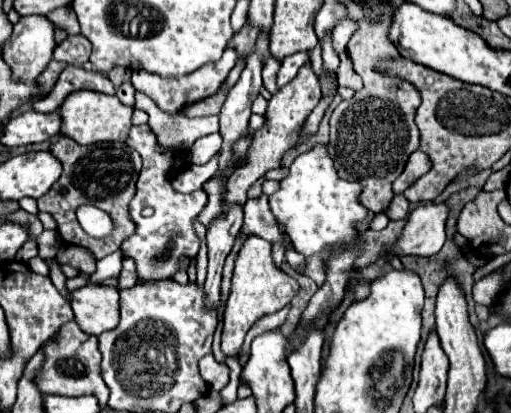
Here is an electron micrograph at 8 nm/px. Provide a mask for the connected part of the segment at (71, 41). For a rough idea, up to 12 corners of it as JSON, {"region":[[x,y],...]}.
{"region":[[67,36],[55,48],[59,62],[83,66],[91,44],[85,36]]}

